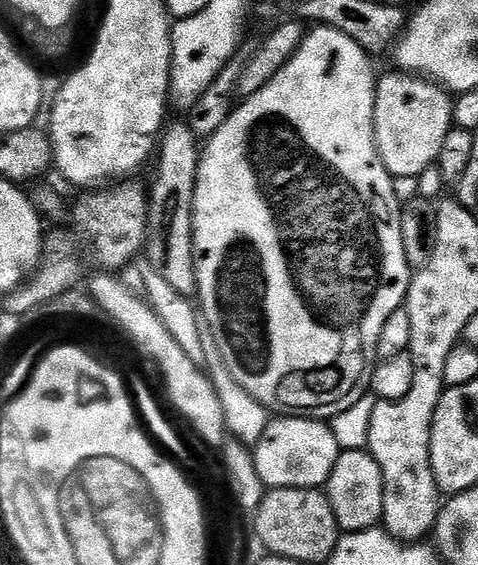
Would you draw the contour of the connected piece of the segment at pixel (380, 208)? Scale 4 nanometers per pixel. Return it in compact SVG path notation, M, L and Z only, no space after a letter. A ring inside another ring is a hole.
M314 27L302 38L302 46L296 55L277 73L272 80L256 95L245 98L231 112L230 117L214 136L205 142L202 149L202 162L198 165L198 178L194 192L194 266L198 280L197 300L202 300L200 311L211 324L212 334L219 345L219 355L223 357L228 371L234 376L236 383L248 391L267 410L273 411L309 411L314 415L325 415L333 419L338 413L348 411L368 393L374 367L379 360L378 344L380 331L384 331L384 323L392 319L397 309L406 304L406 296L410 290L412 270L404 255L404 239L402 238L402 206L398 201L398 193L394 190L395 178L384 167L378 154L374 138L374 108L376 107L376 91L378 77L374 73L371 54L365 53L356 43L356 39L348 39L344 31L336 31L325 27ZM280 113L294 121L298 129L304 133L304 139L322 153L328 161L332 161L354 185L364 193L258 193L254 177L250 173L246 161L246 143L252 125L268 115Z

